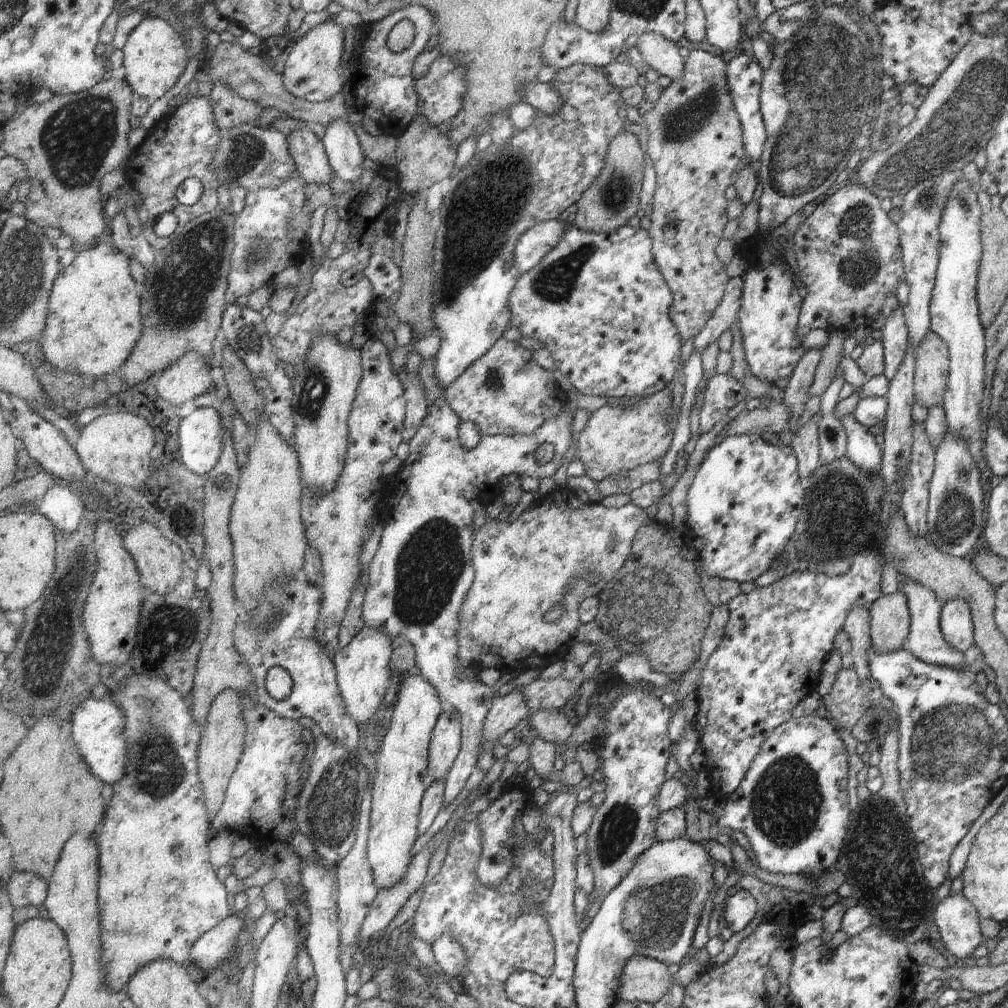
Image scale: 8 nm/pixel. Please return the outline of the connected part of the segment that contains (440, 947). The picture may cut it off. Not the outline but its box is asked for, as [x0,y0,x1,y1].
[432,934,469,976]

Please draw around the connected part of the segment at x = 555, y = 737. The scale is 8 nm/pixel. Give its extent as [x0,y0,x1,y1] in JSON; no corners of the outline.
[527,710,573,744]

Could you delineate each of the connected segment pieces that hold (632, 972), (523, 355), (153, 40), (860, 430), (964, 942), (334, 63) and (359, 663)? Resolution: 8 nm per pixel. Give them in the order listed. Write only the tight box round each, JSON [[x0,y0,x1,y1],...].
[[618,956,673,1005],[445,338,570,437],[123,13,187,100],[839,414,881,474],[932,892,982,958],[284,18,347,102],[333,626,393,724]]

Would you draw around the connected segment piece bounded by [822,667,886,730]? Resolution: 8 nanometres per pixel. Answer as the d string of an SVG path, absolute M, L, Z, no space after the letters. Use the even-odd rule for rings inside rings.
M853 667L840 669L829 692L822 696L828 718L851 730L867 707L886 704L881 688L871 678L859 680Z

